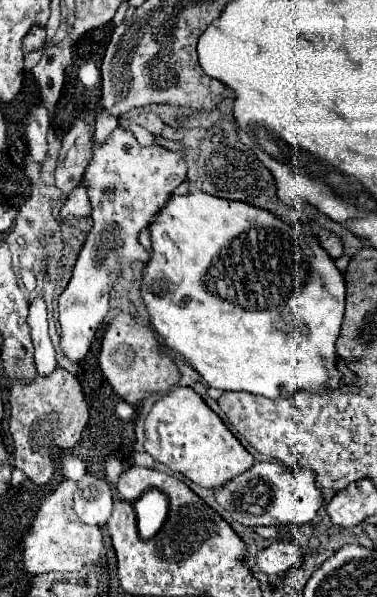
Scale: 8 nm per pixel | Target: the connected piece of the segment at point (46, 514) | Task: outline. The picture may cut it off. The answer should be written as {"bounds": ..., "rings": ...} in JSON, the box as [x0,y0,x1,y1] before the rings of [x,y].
{"bounds":[24,480,104,574],"rings":[[[62,480],[58,488],[42,502],[32,530],[24,538],[24,568],[28,574],[44,574],[44,572],[76,572],[86,564],[94,564],[100,558],[104,548],[104,536],[100,526],[84,524],[74,508],[72,498],[76,492],[74,480]]]}

